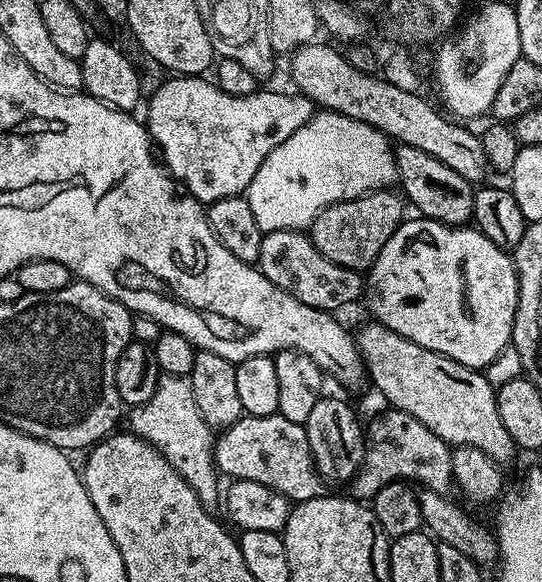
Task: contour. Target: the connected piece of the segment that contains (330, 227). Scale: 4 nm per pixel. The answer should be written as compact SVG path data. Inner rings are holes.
M369 192L356 200L342 200L330 204L315 216L309 229L313 246L318 252L325 254L329 262L337 262L341 266L356 270L370 269L392 234L394 231L391 208L387 208L387 218L385 214L383 218L377 218L377 192Z

